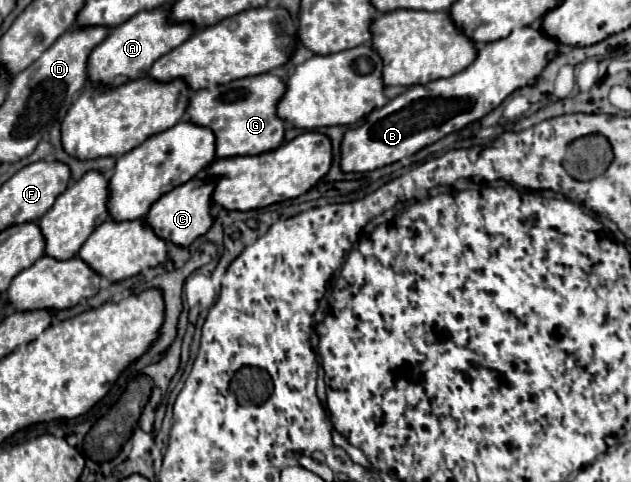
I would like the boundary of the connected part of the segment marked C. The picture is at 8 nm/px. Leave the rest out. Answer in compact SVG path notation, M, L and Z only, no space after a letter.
M192 179L176 189L172 189L170 193L162 195L146 213L144 223L148 227L152 227L152 231L168 241L174 243L178 247L188 247L194 239L198 239L200 235L204 235L210 227L212 227L212 217L210 217L210 205L212 205L212 191L214 191L214 183L206 181L206 179Z

